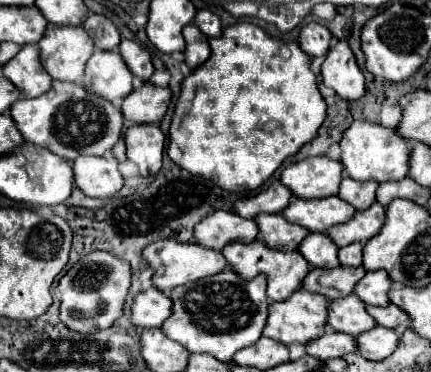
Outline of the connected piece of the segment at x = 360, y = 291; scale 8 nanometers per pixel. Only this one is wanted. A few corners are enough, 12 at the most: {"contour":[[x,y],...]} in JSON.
{"contour":[[367,272],[355,296],[371,306],[389,306],[391,278]]}

